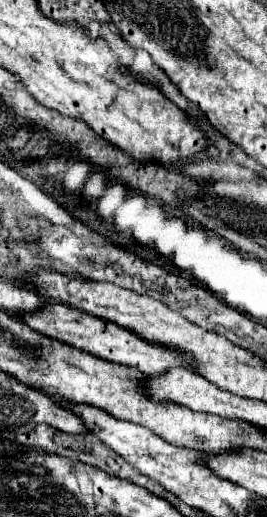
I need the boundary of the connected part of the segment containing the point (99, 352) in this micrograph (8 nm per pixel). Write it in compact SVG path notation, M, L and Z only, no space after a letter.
M48 302L46 306L40 306L38 310L34 310L30 314L20 314L20 318L28 326L32 326L32 330L40 330L48 338L54 338L54 340L60 340L64 344L76 346L80 350L86 350L88 354L92 354L96 358L116 362L122 366L138 368L146 376L148 374L150 376L162 374L172 366L190 366L190 362L184 354L174 354L174 350L166 350L164 346L160 346L160 348L150 346L148 342L142 342L140 338L136 338L128 330L122 330L120 326L114 326L112 322L102 322L102 318L94 318L94 316L80 312L80 310L74 310L70 306Z

